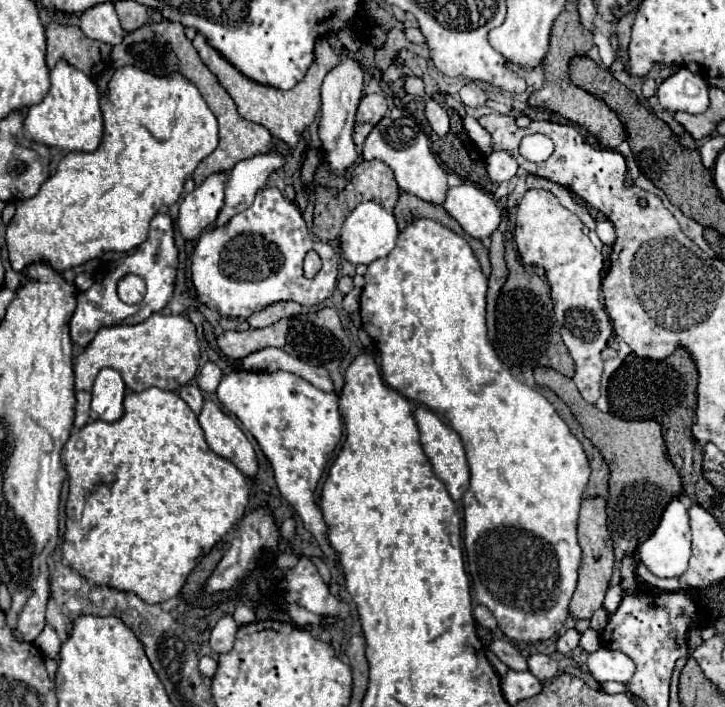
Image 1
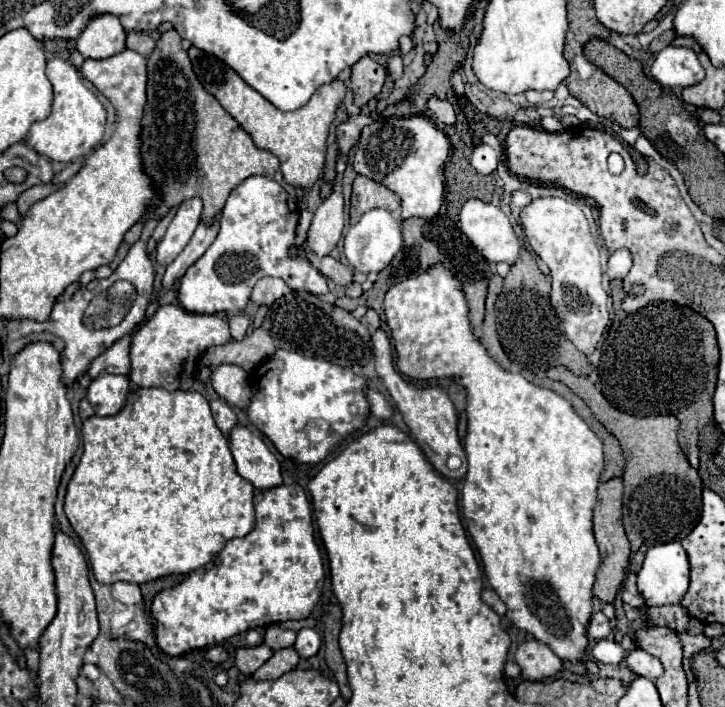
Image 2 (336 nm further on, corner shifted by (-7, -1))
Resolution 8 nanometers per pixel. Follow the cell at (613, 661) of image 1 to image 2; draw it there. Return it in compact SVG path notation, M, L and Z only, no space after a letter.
M633 650L625 656L625 662L627 662L627 668L635 674L635 676L643 676L643 678L649 678L649 680L655 680L663 674L663 666L661 662L647 654L645 650Z

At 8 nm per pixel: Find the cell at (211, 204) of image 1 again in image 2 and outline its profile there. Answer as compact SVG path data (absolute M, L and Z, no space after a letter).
M189 198L179 204L175 218L171 220L163 240L157 244L157 262L163 266L169 266L175 256L189 244L197 224L201 222L201 210L203 210L203 200Z

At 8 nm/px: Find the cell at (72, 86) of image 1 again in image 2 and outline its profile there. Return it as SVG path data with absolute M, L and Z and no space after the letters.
M53 58L47 62L47 78L53 84L53 110L51 114L35 122L27 134L27 144L39 154L55 162L73 162L87 156L105 134L105 108L97 96L83 84L81 74L65 60Z

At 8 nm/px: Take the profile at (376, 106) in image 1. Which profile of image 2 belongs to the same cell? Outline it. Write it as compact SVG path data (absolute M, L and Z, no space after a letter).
M365 56L357 64L353 64L351 90L353 90L355 104L359 108L363 108L369 100L373 100L381 92L381 88L385 84L385 76L387 76L387 70L369 56Z

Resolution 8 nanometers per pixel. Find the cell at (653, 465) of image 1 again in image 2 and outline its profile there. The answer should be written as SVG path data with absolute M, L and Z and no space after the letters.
M563 366L549 368L547 376L567 384L593 412L593 416L619 440L625 454L625 496L623 496L623 526L635 554L643 544L657 546L673 540L683 540L701 520L701 490L703 482L693 470L677 444L679 420L675 416L631 416L615 410L603 394L585 376L575 376Z

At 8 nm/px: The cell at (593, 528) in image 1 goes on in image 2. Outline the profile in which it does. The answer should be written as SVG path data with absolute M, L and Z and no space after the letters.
M619 478L607 480L599 486L599 496L597 496L595 512L593 512L593 532L595 532L599 552L601 552L601 564L597 570L593 596L599 598L603 604L611 604L615 600L615 592L625 580L625 566L631 556L629 542L627 542L627 536L621 524L621 498L623 498L623 482Z

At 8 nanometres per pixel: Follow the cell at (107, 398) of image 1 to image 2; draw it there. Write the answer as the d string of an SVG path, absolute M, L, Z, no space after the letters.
M105 374L91 382L87 390L87 400L95 408L97 416L113 416L121 412L130 392L130 381L127 376Z

